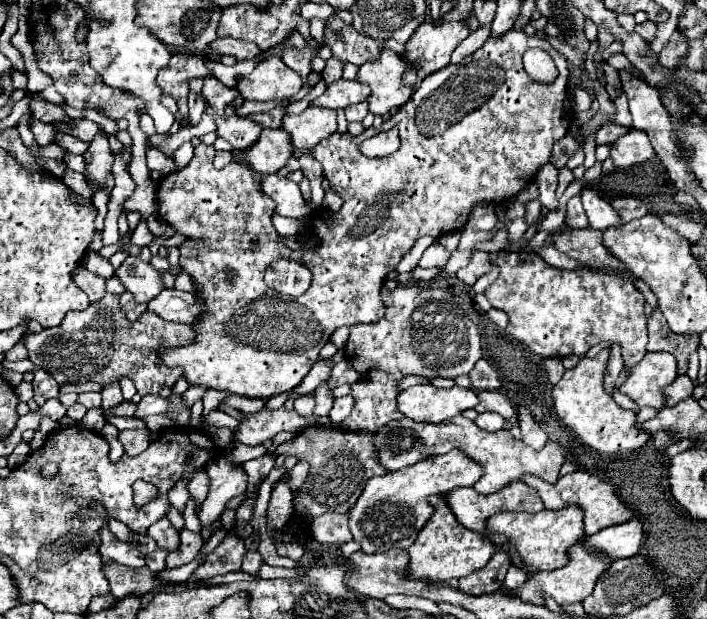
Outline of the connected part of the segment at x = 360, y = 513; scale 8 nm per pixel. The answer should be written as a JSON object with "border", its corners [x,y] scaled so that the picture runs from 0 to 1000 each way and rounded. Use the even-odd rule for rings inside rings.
{"border":[[[638,727],[635,733],[595,743],[564,763],[525,772],[516,782],[513,798],[491,830],[499,872],[511,879],[511,889],[519,895],[581,882],[598,847],[612,830],[612,821],[604,814],[604,801],[649,785],[669,785],[680,772],[680,766],[683,756],[675,746],[655,737],[649,727]]]}

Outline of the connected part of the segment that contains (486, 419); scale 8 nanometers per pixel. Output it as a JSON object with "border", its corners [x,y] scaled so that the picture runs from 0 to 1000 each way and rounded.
{"border":[[[683,666],[675,672],[672,679],[680,691],[686,695],[706,695],[706,691],[714,691],[714,675],[709,669],[700,669],[700,666]]]}

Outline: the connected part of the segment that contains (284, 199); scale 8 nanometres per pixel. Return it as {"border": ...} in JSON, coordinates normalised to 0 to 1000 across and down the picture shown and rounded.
{"border":[[[375,281],[369,288],[369,307],[392,330],[392,346],[406,352],[431,352],[440,346],[437,336],[431,336],[431,323],[423,310],[423,300],[409,291],[406,284]]]}

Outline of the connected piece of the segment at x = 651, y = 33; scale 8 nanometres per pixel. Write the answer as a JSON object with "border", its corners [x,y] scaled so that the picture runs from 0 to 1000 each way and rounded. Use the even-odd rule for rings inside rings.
{"border":[[[909,36],[909,39],[901,39],[898,42],[898,52],[912,65],[912,68],[924,68],[926,55],[929,55],[929,39],[926,36]]]}

